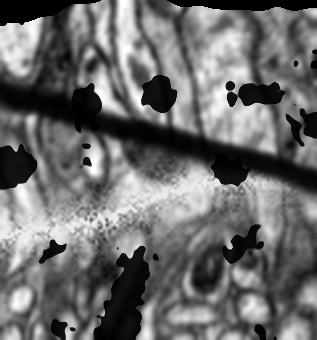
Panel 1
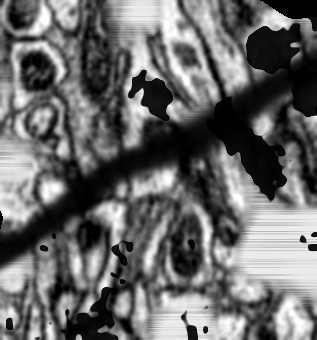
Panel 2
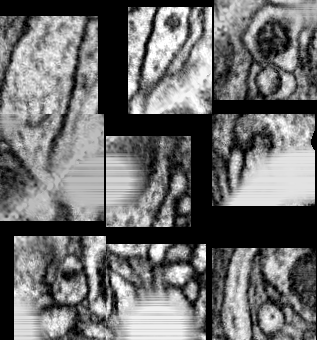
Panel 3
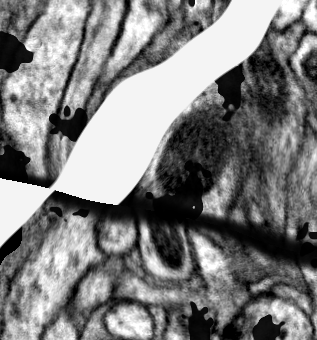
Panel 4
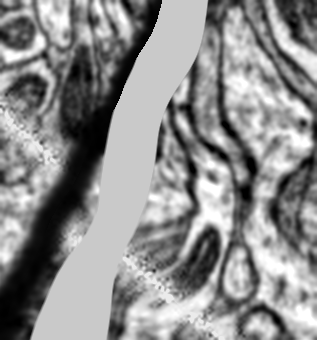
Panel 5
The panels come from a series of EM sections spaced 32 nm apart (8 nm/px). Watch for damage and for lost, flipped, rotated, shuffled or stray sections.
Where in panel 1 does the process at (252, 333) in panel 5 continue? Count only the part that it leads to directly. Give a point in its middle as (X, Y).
(249, 307)

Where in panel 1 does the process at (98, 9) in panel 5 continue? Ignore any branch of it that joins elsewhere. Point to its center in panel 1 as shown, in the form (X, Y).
(161, 160)

